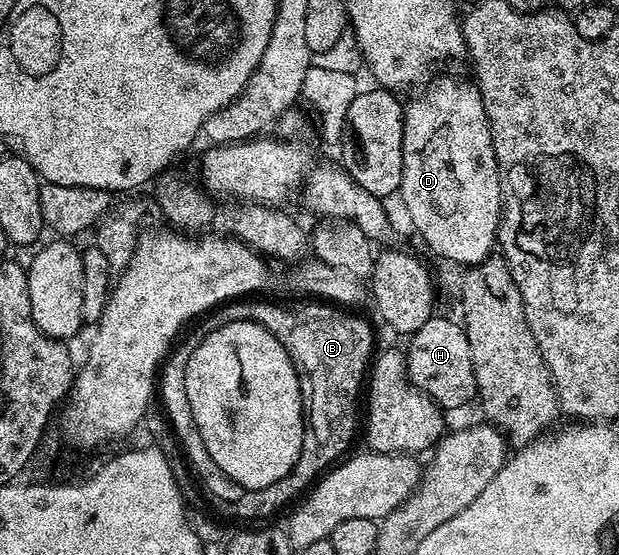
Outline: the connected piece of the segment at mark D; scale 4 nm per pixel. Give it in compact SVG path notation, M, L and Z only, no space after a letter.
M434 76L432 80L420 90L422 93L419 94L410 105L406 104L404 106L403 175L401 176L399 198L401 197L402 203L405 204L406 211L409 212L410 223L417 228L418 235L425 240L426 247L429 248L435 256L442 257L445 261L454 261L455 264L461 265L460 267L468 267L470 265L477 265L483 259L491 256L497 245L497 228L501 226L501 184L499 183L499 171L495 163L495 147L491 143L491 127L487 119L487 111L483 107L481 92L477 90L476 84L469 82L468 85L467 82L460 81L457 77L436 77L437 76Z

